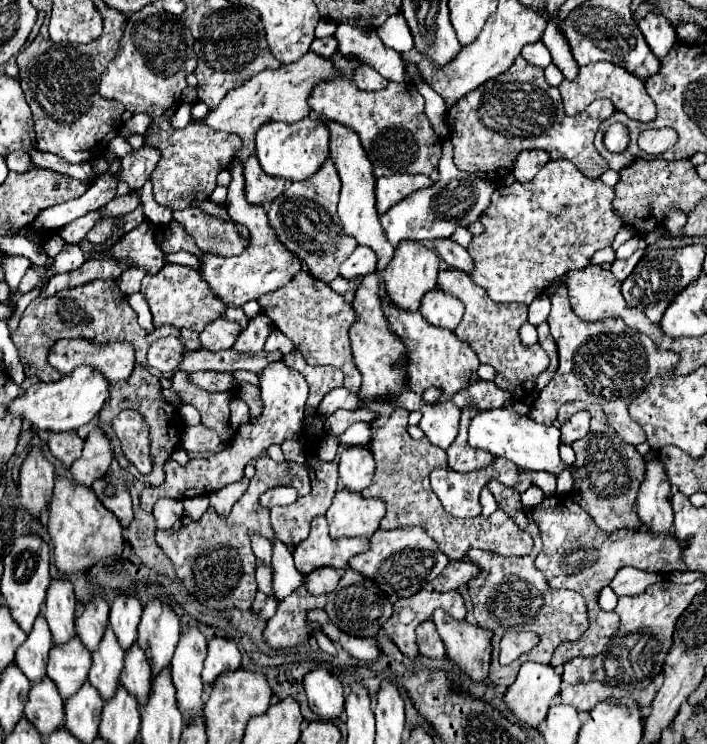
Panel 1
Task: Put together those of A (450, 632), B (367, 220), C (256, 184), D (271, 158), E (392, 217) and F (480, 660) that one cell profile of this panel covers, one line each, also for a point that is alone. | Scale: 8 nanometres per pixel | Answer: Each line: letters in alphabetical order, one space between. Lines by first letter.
A F
B
C
D
E

